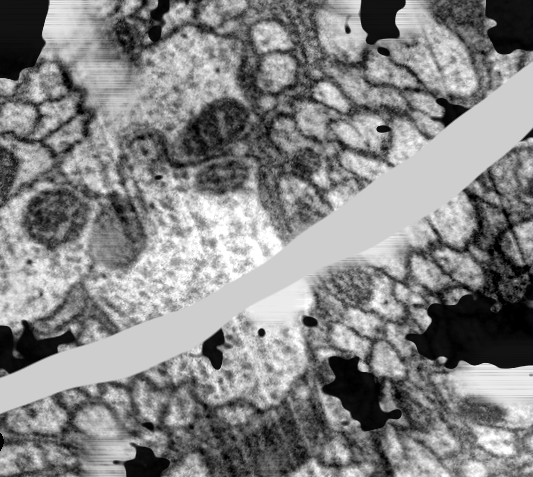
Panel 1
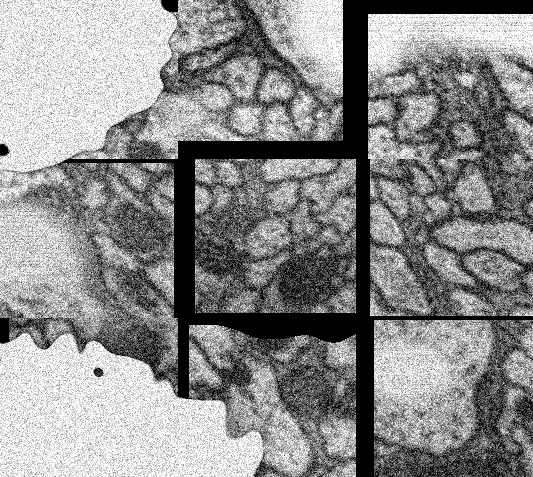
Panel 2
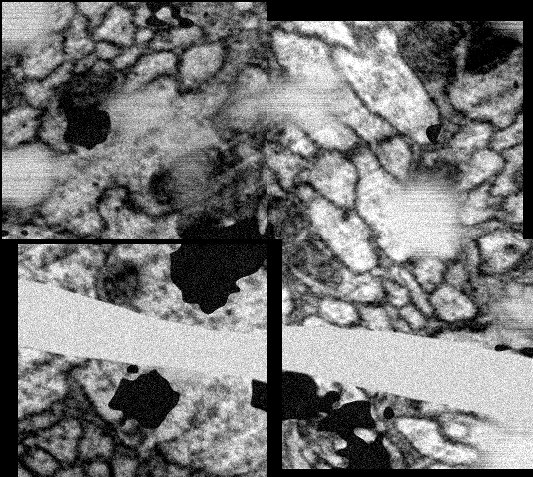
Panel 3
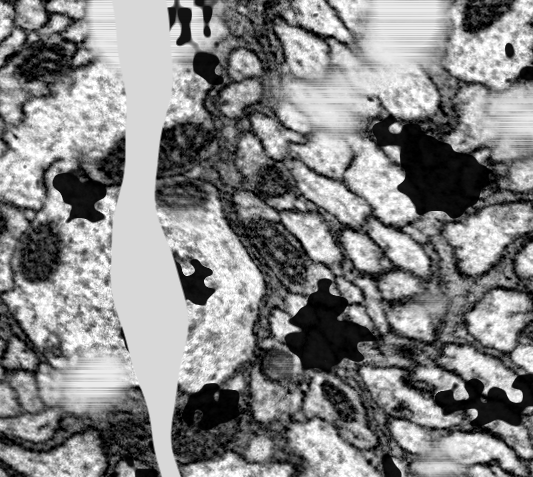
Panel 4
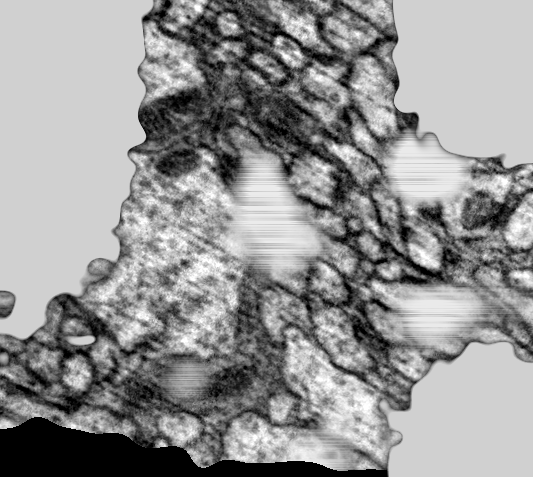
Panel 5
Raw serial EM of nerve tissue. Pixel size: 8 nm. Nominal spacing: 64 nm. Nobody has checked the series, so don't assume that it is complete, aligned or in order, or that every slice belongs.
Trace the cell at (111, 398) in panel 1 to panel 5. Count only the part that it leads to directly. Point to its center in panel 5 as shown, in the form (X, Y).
(76, 375)

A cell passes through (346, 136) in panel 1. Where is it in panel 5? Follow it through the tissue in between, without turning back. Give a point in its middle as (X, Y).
(324, 80)

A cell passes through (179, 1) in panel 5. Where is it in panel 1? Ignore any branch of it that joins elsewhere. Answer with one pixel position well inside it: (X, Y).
(230, 4)

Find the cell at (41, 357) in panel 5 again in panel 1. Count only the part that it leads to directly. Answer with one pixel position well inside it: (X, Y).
(95, 422)

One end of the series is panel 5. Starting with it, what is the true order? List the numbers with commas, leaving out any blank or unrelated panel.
5, 2, 3, 4, 1

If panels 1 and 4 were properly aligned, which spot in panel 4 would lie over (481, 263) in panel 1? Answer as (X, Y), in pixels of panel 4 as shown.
(437, 258)

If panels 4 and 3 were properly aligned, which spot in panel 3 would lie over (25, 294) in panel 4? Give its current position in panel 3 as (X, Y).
(104, 374)

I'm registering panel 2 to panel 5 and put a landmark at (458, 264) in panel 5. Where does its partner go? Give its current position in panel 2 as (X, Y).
(506, 198)

